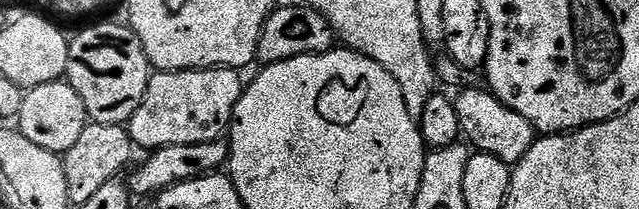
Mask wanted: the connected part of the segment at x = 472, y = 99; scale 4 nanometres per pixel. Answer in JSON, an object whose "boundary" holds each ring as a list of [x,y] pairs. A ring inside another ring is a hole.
{"boundary":[[[485,88],[460,89],[456,93],[453,105],[459,114],[461,135],[476,151],[497,156],[504,164],[512,166],[521,161],[527,150],[531,150],[535,139],[535,130],[531,122],[527,122],[523,114],[515,114],[515,110],[508,108],[492,92]]]}

